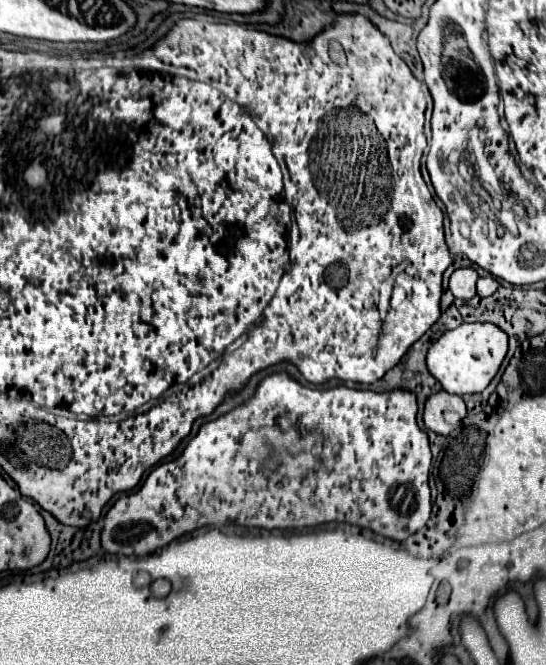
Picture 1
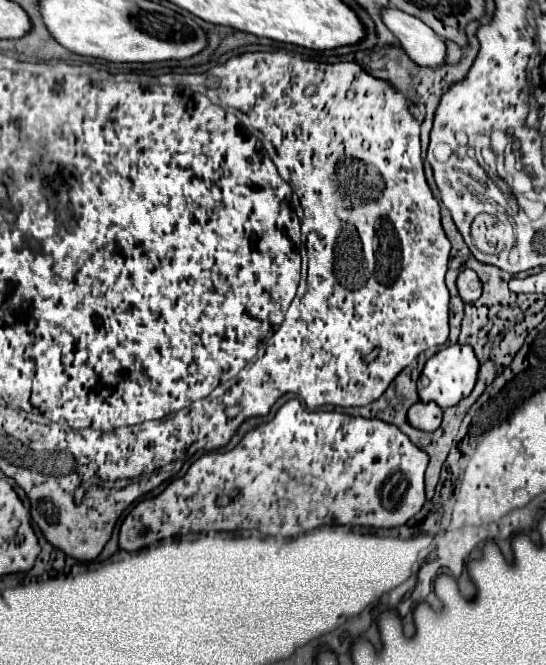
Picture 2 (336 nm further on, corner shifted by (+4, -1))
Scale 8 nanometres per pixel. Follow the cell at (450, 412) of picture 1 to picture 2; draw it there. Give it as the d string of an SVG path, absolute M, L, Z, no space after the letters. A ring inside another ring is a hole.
M417 402L417 404L413 404L413 406L409 408L409 414L407 414L409 422L411 422L415 428L419 428L419 430L429 430L429 432L433 432L433 430L439 428L441 416L443 416L443 410L441 410L437 404L433 404L433 402L427 402L427 404Z

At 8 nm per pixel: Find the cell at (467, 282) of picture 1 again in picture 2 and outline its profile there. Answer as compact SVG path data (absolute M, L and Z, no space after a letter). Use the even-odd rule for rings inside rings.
M463 270L457 278L457 288L459 288L459 296L463 298L463 302L473 302L481 296L481 280L473 270Z

